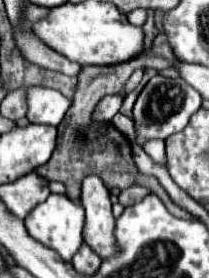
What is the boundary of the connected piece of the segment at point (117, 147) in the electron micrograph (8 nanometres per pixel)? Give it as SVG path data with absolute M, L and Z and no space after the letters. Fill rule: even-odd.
M159 33L157 39L155 39L155 45L153 45L153 51L145 51L143 55L139 55L139 57L127 61L127 63L119 63L119 65L111 65L111 67L85 67L81 71L81 75L79 75L79 85L77 85L77 93L73 97L73 105L67 111L63 123L57 127L57 131L59 131L59 135L57 135L57 147L55 147L51 159L45 165L41 165L37 169L37 173L41 177L49 179L49 181L61 181L67 187L67 197L71 197L73 201L79 199L81 181L87 175L99 175L109 189L113 189L113 187L127 189L133 183L139 183L139 185L149 187L167 205L167 209L175 217L193 219L191 213L187 213L185 209L177 207L169 199L167 191L159 185L159 181L155 177L145 177L145 175L141 175L137 171L135 161L133 161L133 153L131 153L131 145L129 145L127 137L113 127L113 123L95 123L91 119L91 113L93 113L95 105L99 103L99 99L105 97L107 93L109 95L121 93L125 81L131 77L131 73L137 67L155 67L155 69L161 71L161 69L173 67L173 61L179 61L179 59L173 53L173 49L169 49L169 41L167 41L165 33ZM119 155L121 155L121 161L119 161Z

